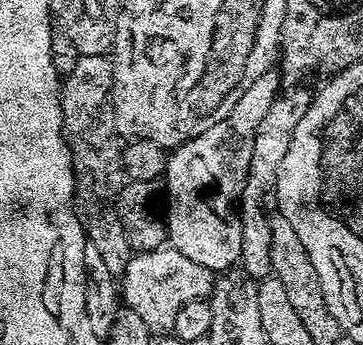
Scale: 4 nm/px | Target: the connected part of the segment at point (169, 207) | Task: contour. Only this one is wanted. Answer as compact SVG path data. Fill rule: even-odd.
M277 70L266 71L236 101L232 113L224 117L224 121L216 121L212 129L200 133L200 137L192 137L179 147L169 152L166 160L164 176L164 199L166 195L166 215L164 222L168 234L169 246L176 248L184 257L196 261L196 265L204 265L204 269L221 273L231 270L240 257L240 233L242 222L238 220L238 204L242 194L242 186L248 177L248 161L252 161L252 137L256 133L256 125L264 118L264 113L272 109L272 101L280 94L280 75Z

